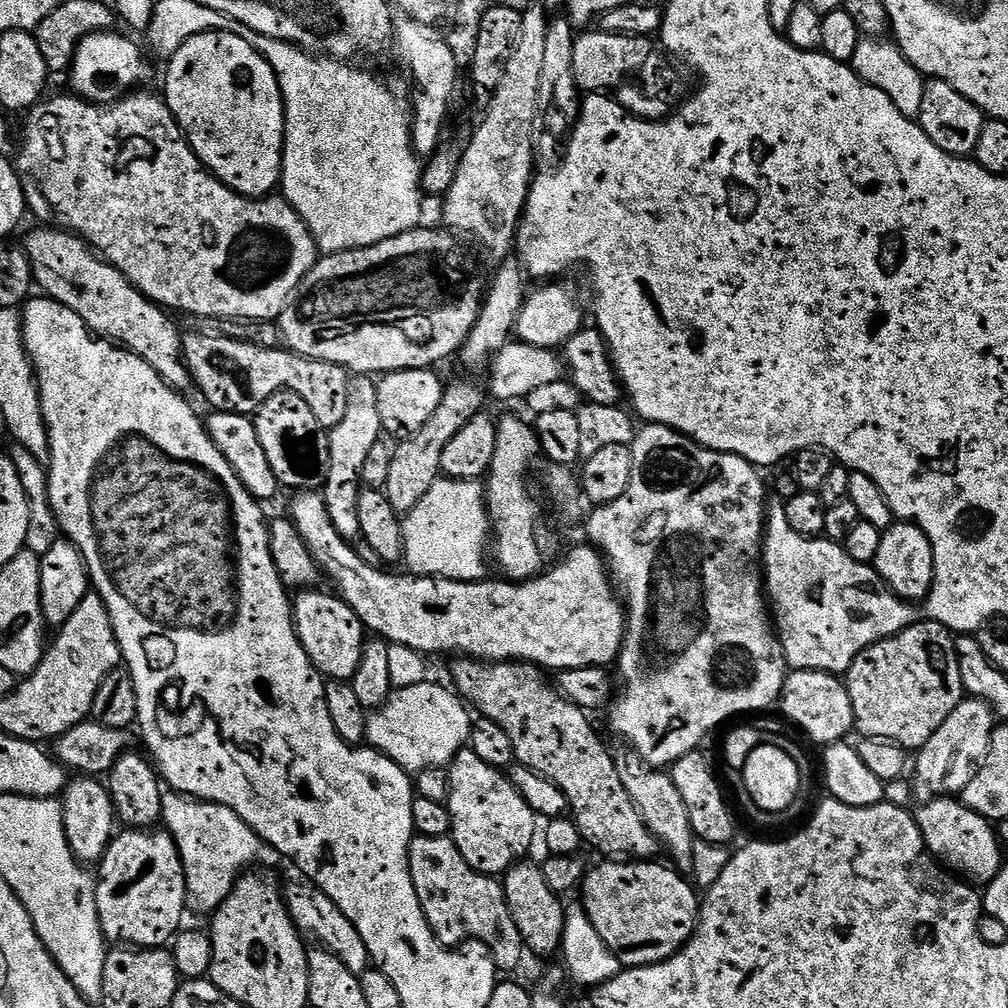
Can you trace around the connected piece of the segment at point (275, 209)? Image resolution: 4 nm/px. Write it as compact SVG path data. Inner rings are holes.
M148 90L133 91L107 106L93 104L91 100L75 94L52 97L49 95L41 99L27 117L28 129L24 132L24 149L20 152L20 164L18 160L19 171L27 174L31 168L36 168L36 180L40 183L40 192L44 195L45 202L52 207L53 214L61 220L57 221L67 231L75 232L85 244L95 249L118 271L123 272L125 278L153 304L159 304L168 310L177 308L180 312L193 312L196 318L215 316L225 320L275 321L284 313L285 308L289 307L306 274L315 266L318 259L316 239L312 237L312 232L306 226L304 219L279 195L269 194L263 198L239 196L237 192L227 188L219 178L213 176L185 140L184 133L181 132L176 119L172 117L167 103L157 93L156 97L154 93L144 91Z

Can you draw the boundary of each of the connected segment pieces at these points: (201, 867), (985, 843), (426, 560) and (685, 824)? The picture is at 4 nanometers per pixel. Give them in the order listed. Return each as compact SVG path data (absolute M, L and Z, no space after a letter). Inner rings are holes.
M171 790L162 794L165 829L179 846L183 863L184 881L187 884L187 909L192 913L209 915L217 910L222 901L232 892L237 877L262 849L262 841L244 819L221 804L196 801L183 793Z
M935 797L923 804L926 805L917 810L915 817L929 852L971 883L978 886L989 884L1004 866L1002 845L991 821L953 797Z
M441 478L402 520L404 559L413 576L430 576L446 580L483 580L484 551L490 548L490 519L486 488L476 480Z
M639 763L620 768L620 777L644 819L644 825L650 829L660 841L663 851L669 852L676 861L675 867L680 870L691 869L692 845L694 837L690 826L690 814L686 810L686 802L682 802L682 794L678 794L678 786L674 786L671 775L664 770L649 770Z

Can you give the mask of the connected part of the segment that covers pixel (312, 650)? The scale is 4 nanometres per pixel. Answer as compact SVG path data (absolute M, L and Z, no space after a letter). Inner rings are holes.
M304 590L294 600L294 623L296 633L315 666L316 671L328 680L351 681L359 670L360 659L366 641L364 623L339 595L327 596L321 590Z

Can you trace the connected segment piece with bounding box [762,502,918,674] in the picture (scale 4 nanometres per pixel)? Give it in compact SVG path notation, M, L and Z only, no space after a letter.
M773 503L766 512L766 531L762 541L762 576L766 581L766 600L770 605L771 615L774 617L774 627L779 635L780 644L784 648L784 659L793 669L807 670L809 672L830 672L840 674L846 668L846 656L844 660L844 648L848 654L857 656L862 654L872 644L876 644L879 640L885 640L888 636L897 636L903 628L908 628L911 624L917 623L918 615L911 603L907 600L901 600L884 580L876 572L875 567L870 564L859 564L854 562L854 558L850 558L850 554L846 551L843 543L829 540L827 538L809 538L800 536L794 530L790 530L790 522L786 522L786 510L783 503Z

